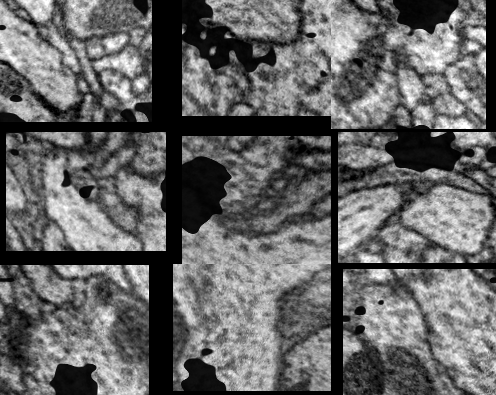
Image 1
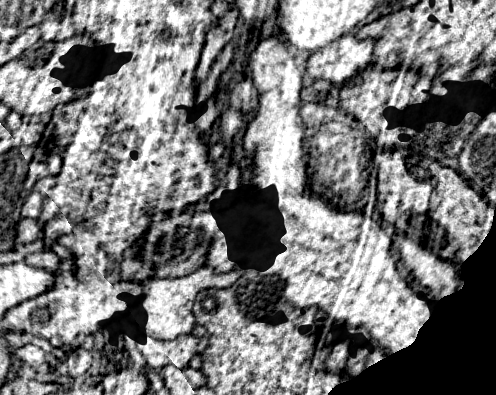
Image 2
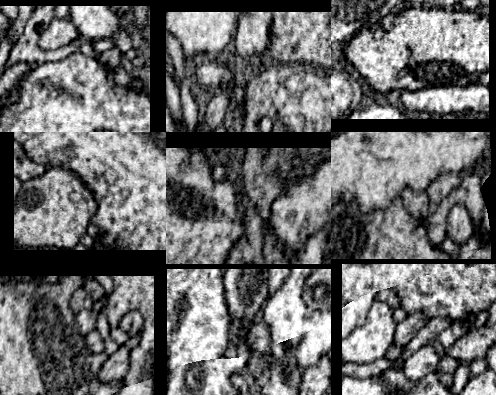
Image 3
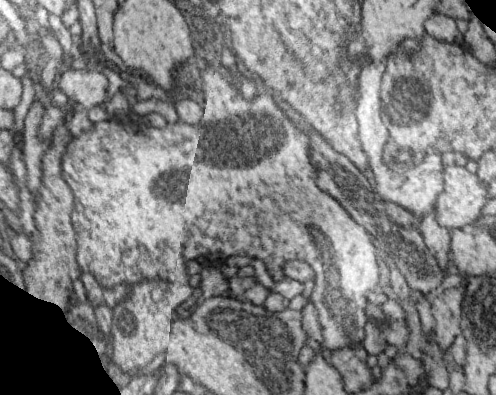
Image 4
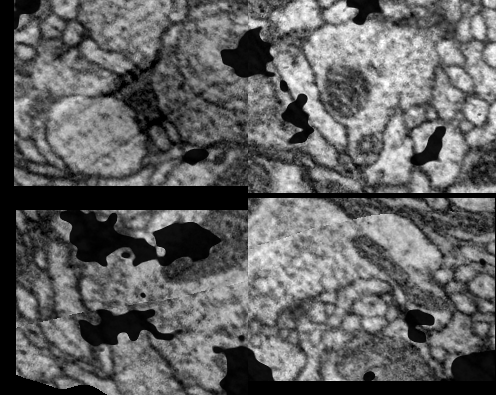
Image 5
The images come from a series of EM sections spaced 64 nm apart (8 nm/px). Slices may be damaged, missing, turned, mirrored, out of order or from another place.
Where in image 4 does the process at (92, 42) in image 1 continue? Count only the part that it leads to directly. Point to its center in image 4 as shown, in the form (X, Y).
(276, 302)

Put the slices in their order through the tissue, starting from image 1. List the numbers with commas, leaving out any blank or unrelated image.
1, 2, 3, 4, 5

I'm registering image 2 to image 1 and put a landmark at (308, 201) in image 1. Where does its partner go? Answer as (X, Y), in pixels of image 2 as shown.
(226, 114)

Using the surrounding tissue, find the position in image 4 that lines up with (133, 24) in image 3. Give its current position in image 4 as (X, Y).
(117, 72)

